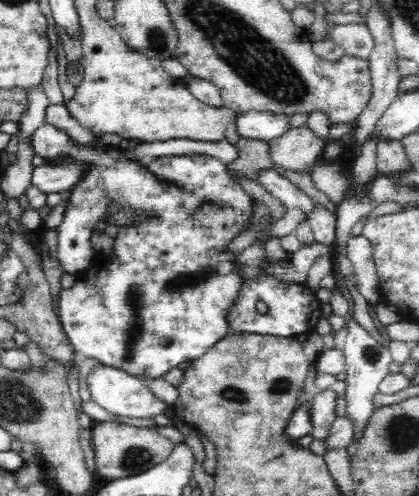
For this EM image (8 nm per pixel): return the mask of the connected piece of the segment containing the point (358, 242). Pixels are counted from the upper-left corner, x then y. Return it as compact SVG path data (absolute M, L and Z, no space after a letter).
M353 235L348 239L346 248L347 258L352 263L354 278L358 284L358 290L371 304L383 300L379 290L379 281L376 273L376 264L372 257L370 242L361 235Z

